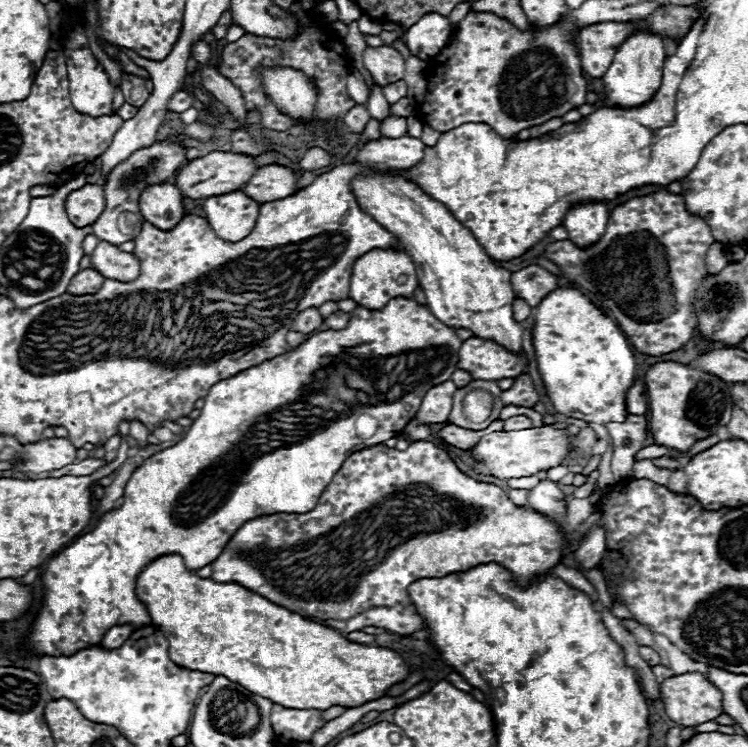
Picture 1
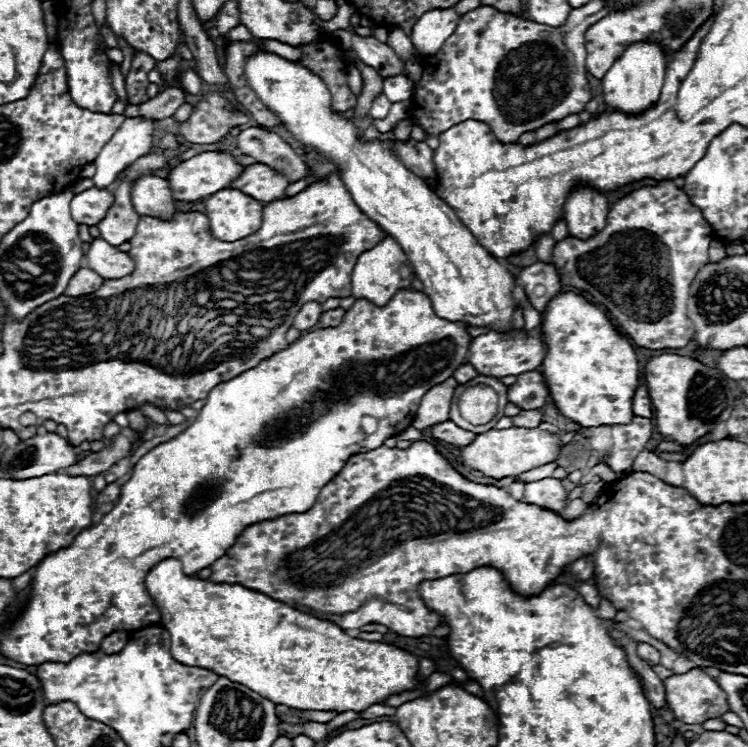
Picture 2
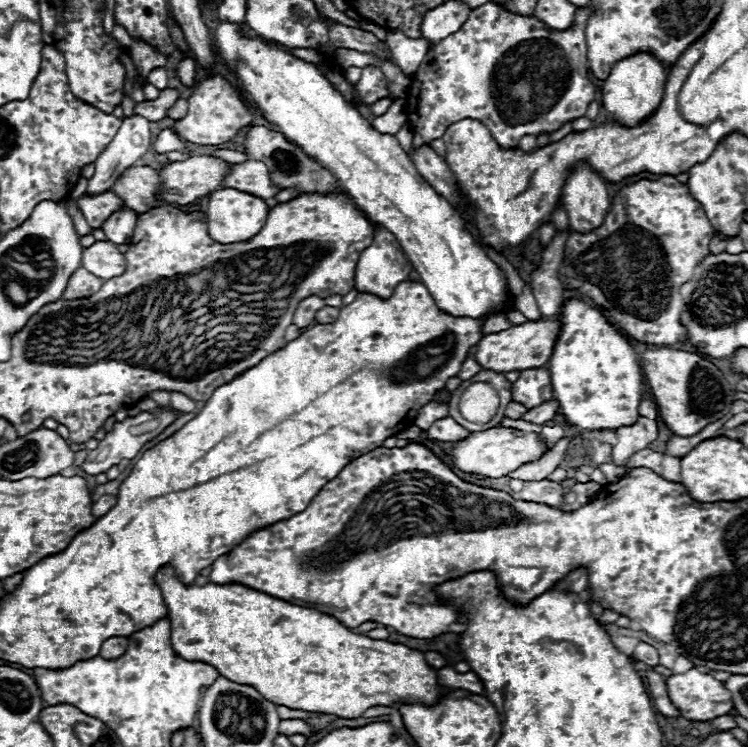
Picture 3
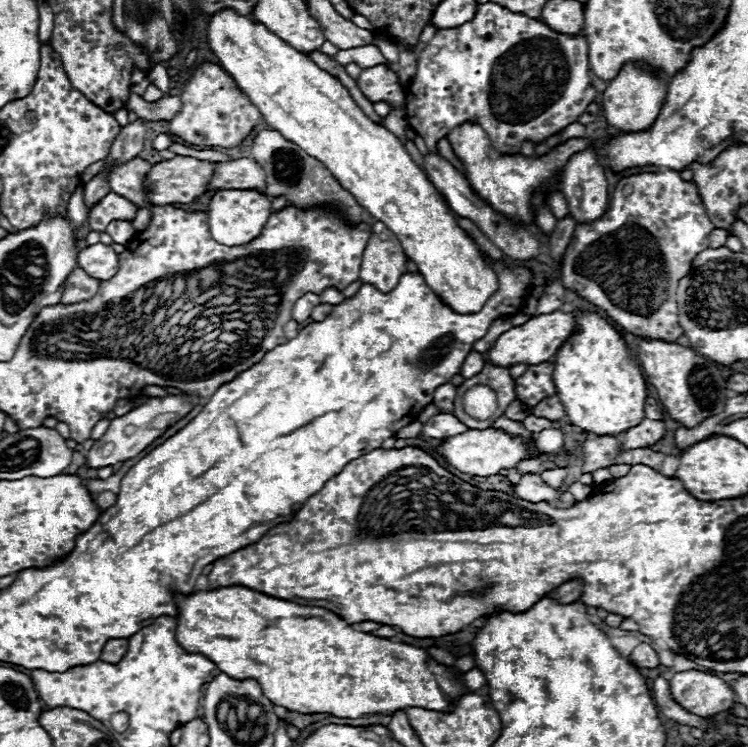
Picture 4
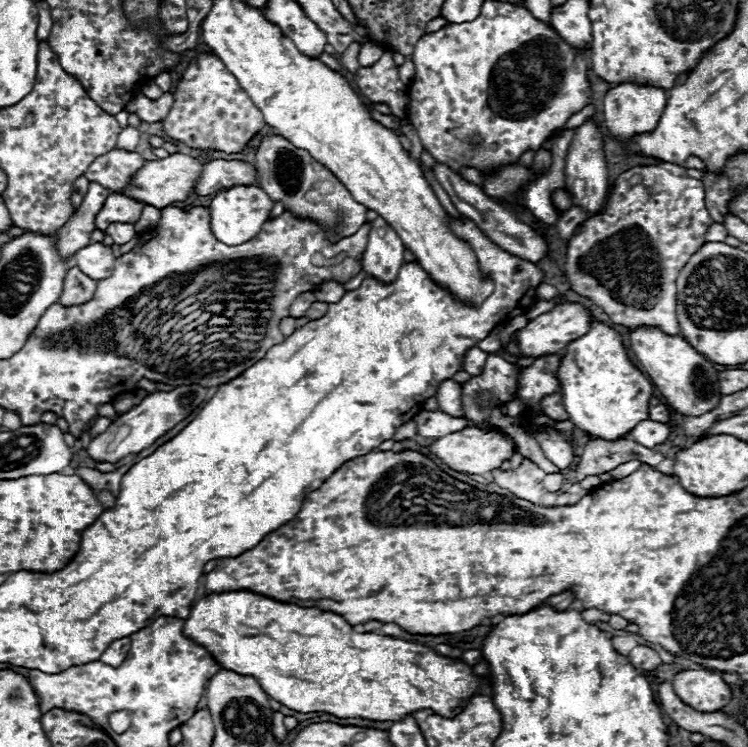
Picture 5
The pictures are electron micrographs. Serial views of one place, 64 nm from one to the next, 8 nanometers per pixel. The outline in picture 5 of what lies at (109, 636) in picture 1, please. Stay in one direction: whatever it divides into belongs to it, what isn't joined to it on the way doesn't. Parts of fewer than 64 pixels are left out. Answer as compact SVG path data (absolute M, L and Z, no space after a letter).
M130 638L114 640L114 642L104 650L104 654L100 656L100 660L106 662L106 664L110 664L110 666L120 666L120 664L124 662L128 650L130 650Z

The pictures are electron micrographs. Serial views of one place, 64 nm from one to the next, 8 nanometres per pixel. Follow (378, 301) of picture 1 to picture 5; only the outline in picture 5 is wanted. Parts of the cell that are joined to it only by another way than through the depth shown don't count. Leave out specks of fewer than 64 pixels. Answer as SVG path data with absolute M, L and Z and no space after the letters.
M382 216L370 222L370 226L368 244L362 254L362 268L368 276L382 282L394 282L404 264L404 242Z

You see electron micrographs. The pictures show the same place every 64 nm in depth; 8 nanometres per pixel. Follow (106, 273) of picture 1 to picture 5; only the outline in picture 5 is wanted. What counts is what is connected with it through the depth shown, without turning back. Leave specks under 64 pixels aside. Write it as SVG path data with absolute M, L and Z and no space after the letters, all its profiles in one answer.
M96 242L96 244L88 244L84 248L80 248L74 254L74 264L90 278L94 280L102 280L108 278L112 274L112 266L114 266L114 254L112 248Z

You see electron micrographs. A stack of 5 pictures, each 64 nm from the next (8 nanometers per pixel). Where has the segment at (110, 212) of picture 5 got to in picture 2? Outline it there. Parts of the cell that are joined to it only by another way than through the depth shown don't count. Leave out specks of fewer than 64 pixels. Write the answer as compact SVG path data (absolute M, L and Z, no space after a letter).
M90 188L76 194L70 202L70 214L78 224L96 226L114 204L114 196L108 190Z

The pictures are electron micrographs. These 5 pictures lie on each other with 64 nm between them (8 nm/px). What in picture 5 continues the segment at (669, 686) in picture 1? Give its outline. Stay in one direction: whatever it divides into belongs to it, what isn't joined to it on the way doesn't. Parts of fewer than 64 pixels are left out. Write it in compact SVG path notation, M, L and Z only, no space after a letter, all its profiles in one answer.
M682 670L674 676L672 686L684 704L700 712L716 712L732 700L730 686L710 670Z

